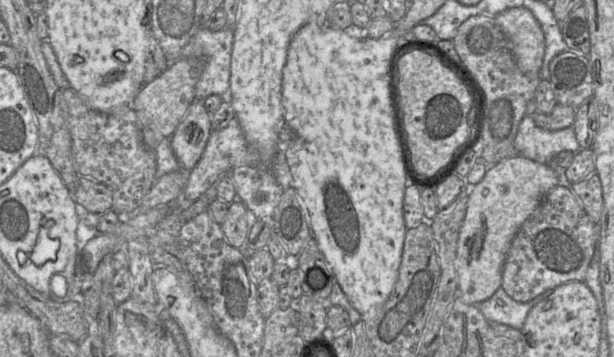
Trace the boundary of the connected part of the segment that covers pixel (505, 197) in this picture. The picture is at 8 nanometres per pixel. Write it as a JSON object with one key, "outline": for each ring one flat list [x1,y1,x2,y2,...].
{"outline":[[522,155,488,165,484,178,468,196,467,212,460,228,455,258,459,296,464,302,479,305,501,287,502,270,517,232,544,197,563,181,561,170]]}

